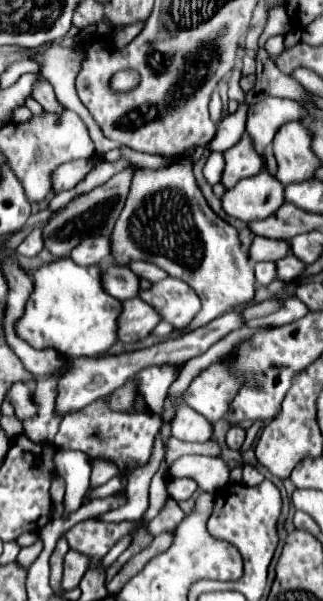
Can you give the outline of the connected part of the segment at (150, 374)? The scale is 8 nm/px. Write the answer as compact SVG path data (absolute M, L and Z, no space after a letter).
M151 366L143 372L143 376L147 382L137 382L137 390L145 396L151 412L157 416L163 416L167 390L177 378L177 374L173 372L171 366L157 366L157 368Z

